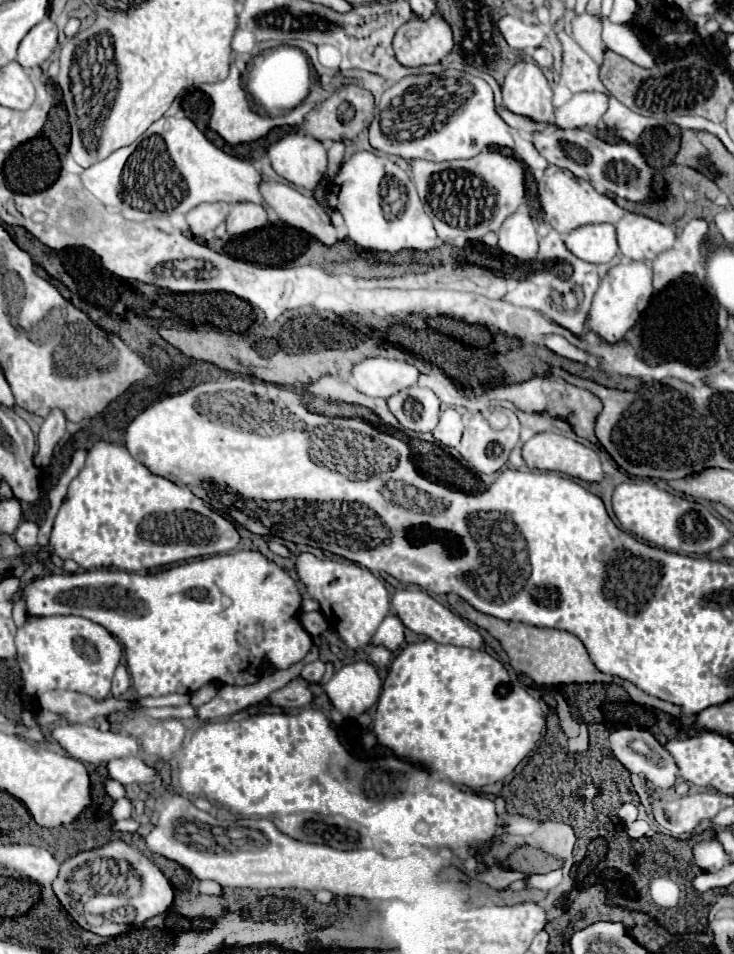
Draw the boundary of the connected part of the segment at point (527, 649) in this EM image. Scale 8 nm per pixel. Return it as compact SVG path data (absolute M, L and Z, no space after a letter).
M454 594L448 596L448 602L450 602L450 606L452 606L462 618L470 620L470 622L476 624L478 628L488 630L496 640L500 640L502 648L504 648L504 650L508 652L508 656L510 656L512 668L518 670L518 672L522 672L522 674L526 674L526 676L530 676L530 678L532 678L536 684L540 684L540 686L548 686L548 684L584 684L584 682L618 684L618 686L622 686L622 688L630 694L630 698L632 698L634 702L644 704L644 706L658 708L658 710L662 710L662 712L666 712L666 714L670 714L670 716L674 716L674 718L684 718L680 706L670 704L670 702L664 702L664 700L660 700L660 698L654 698L654 696L642 692L640 688L636 688L636 686L634 686L632 682L628 682L628 680L622 680L622 678L618 678L618 676L610 676L610 674L600 672L600 670L592 664L592 660L590 660L590 656L588 656L584 644L582 644L574 634L570 634L570 632L566 632L566 630L536 628L536 626L528 626L528 624L522 624L522 622L504 622L504 620L500 620L500 618L494 618L494 616L488 616L488 614L478 612L476 608L472 608L472 606L470 606L468 602L464 602L462 598L456 598Z

